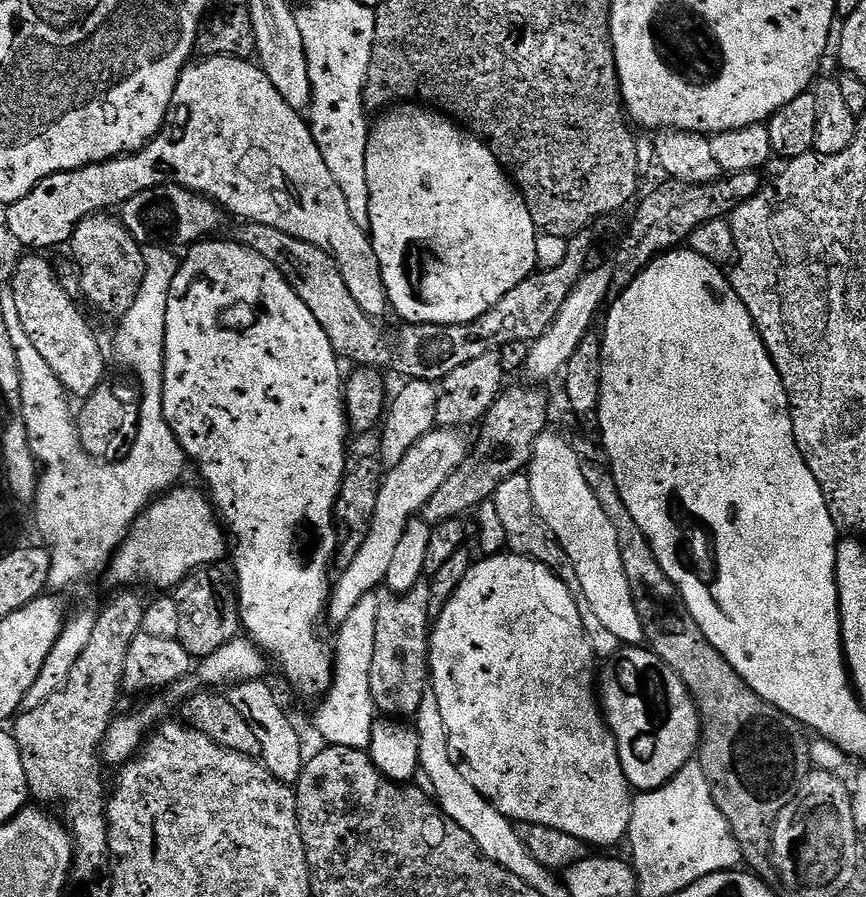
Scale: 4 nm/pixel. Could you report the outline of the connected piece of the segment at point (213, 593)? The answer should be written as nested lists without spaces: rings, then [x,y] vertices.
[[[216,566],[197,568],[174,589],[174,599],[178,606],[176,639],[194,658],[214,654],[214,650],[237,639],[242,628],[239,607],[234,603],[233,597],[232,600],[228,597],[228,584],[220,570]]]

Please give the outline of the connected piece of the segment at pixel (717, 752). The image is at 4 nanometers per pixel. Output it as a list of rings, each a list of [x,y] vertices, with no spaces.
[[[580,436],[577,440],[571,441],[572,449],[578,458],[582,478],[586,478],[586,486],[590,486],[590,490],[594,492],[594,498],[598,498],[598,506],[602,506],[602,514],[606,514],[610,526],[614,528],[614,535],[618,538],[622,566],[626,570],[626,578],[634,593],[636,613],[640,616],[644,627],[644,640],[650,651],[672,672],[678,674],[678,678],[692,696],[700,715],[700,743],[698,745],[700,769],[704,771],[704,777],[710,786],[714,802],[718,806],[718,810],[722,810],[739,851],[742,856],[748,859],[747,867],[756,874],[764,874],[764,871],[767,873],[770,868],[770,817],[774,812],[772,803],[776,799],[779,801],[789,791],[790,785],[797,775],[796,744],[792,741],[793,721],[789,720],[784,712],[778,710],[773,704],[767,704],[734,671],[730,662],[726,662],[724,655],[704,637],[692,615],[684,609],[680,591],[670,582],[670,578],[666,578],[662,566],[658,566],[642,530],[638,530],[634,518],[630,518],[630,510],[626,510],[626,506],[622,502],[622,494],[618,494],[618,486],[612,477],[612,468],[608,465],[608,455],[605,454],[603,447],[595,439],[593,440],[587,440],[586,437]]]

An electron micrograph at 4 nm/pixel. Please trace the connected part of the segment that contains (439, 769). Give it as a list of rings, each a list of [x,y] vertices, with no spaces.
[[[424,695],[420,708],[415,714],[414,727],[420,736],[420,768],[428,775],[428,780],[432,783],[431,791],[434,793],[436,803],[443,808],[444,813],[451,820],[458,822],[458,826],[462,826],[462,830],[466,830],[466,834],[470,834],[470,838],[474,838],[481,852],[491,853],[493,851],[491,849],[492,832],[498,831],[500,824],[505,823],[506,818],[494,805],[488,803],[482,794],[478,794],[478,790],[474,790],[468,777],[458,767],[450,751],[448,732],[444,728],[435,696]]]

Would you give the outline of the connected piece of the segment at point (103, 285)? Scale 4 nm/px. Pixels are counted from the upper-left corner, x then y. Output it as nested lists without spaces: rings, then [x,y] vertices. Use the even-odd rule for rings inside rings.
[[[103,212],[90,215],[79,223],[69,240],[68,248],[72,250],[74,260],[72,262],[77,270],[77,275],[80,277],[81,295],[85,295],[98,311],[112,320],[122,318],[132,308],[132,304],[138,296],[138,290],[142,286],[145,272],[143,247],[130,235],[128,228],[117,217]]]

